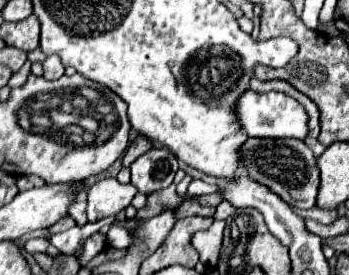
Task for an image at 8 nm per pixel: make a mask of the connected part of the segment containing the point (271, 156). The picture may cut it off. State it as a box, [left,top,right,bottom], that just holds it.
[240,139,320,209]

